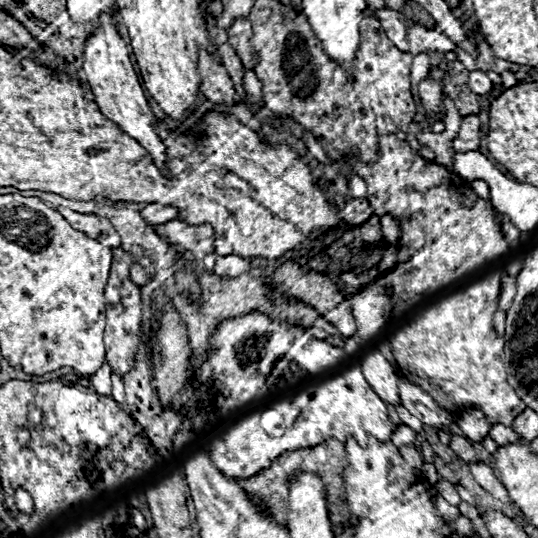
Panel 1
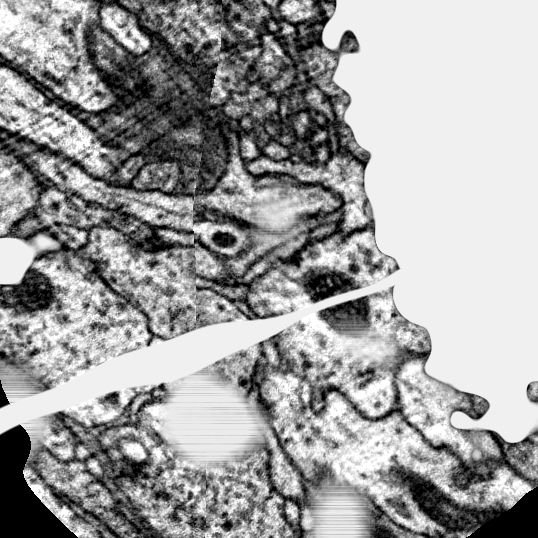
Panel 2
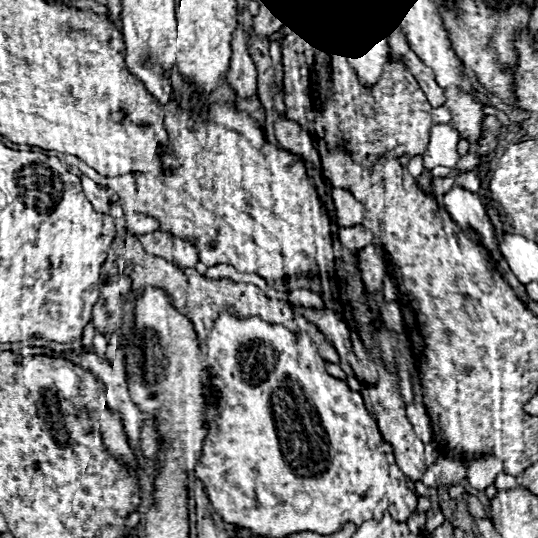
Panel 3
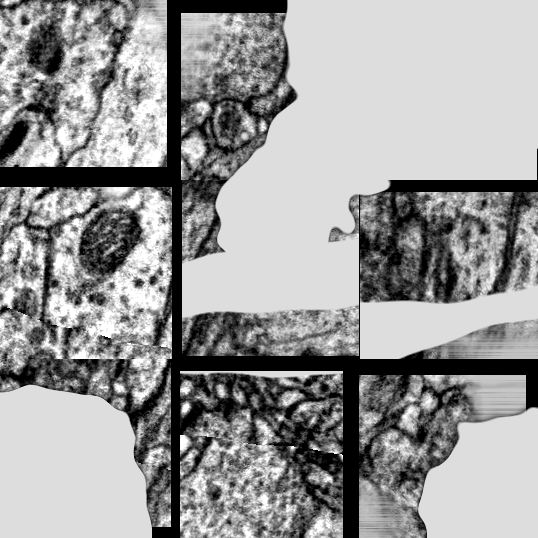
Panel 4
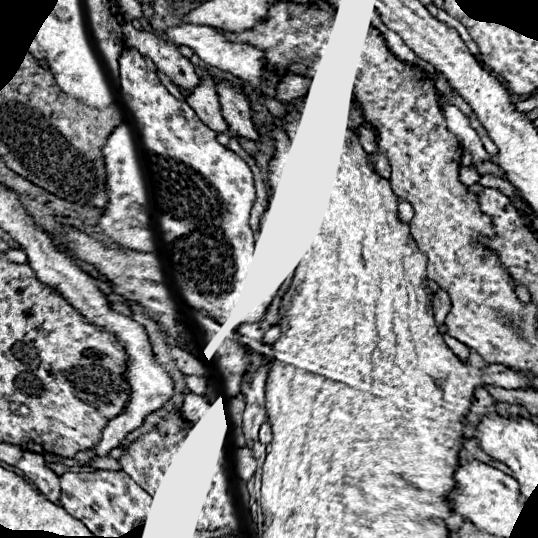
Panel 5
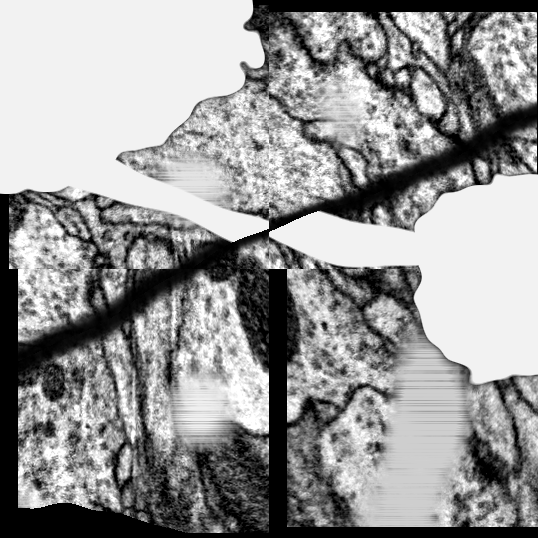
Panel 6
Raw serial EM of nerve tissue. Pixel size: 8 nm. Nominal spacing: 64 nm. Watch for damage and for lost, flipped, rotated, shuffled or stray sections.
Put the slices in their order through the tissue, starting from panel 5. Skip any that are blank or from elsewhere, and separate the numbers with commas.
5, 6, 3, 1, 2, 4

